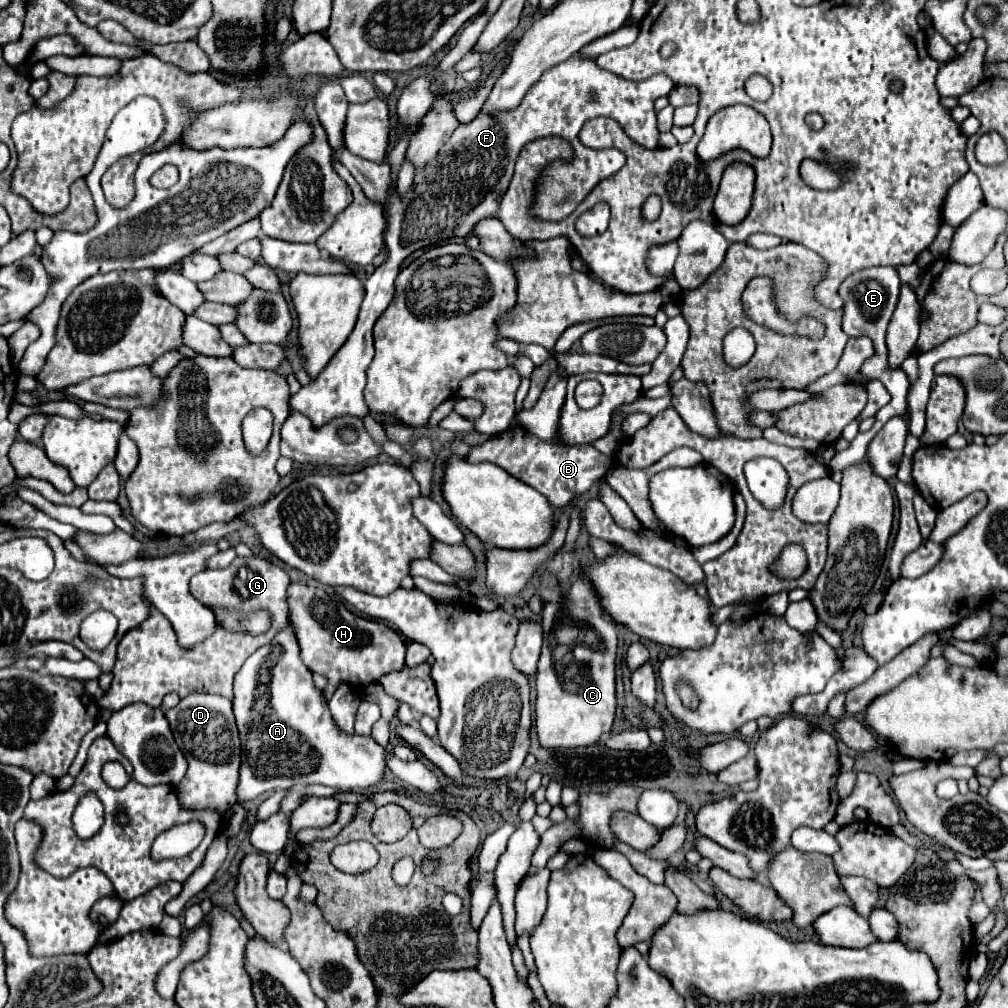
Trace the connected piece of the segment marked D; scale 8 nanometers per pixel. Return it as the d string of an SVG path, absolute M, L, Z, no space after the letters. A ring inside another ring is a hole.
M193 693L181 699L173 709L165 711L173 737L187 759L189 767L181 783L175 787L183 809L209 809L225 815L237 803L237 783L241 765L239 733L227 697Z

